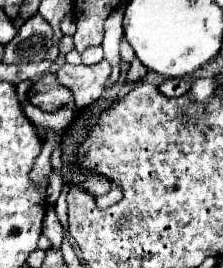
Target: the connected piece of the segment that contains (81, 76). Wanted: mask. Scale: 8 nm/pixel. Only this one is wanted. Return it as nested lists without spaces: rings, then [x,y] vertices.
[[[102,60],[94,66],[64,64],[56,74],[58,74],[58,82],[62,82],[62,86],[72,90],[72,94],[78,102],[76,108],[82,110],[100,98],[104,84],[108,82],[108,78],[112,74],[112,66],[106,60]]]

